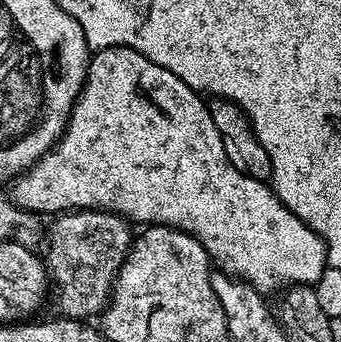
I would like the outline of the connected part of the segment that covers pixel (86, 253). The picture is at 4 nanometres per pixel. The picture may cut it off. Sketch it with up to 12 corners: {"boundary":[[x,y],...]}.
{"boundary":[[69,210],[46,236],[60,308],[103,313],[116,275],[116,213]]}

